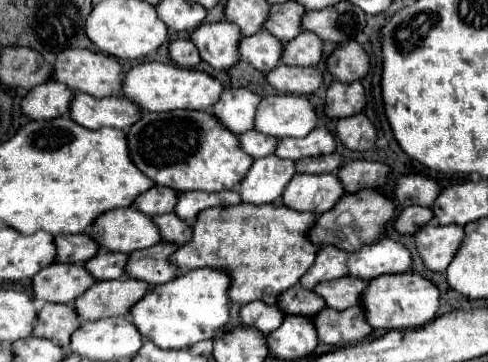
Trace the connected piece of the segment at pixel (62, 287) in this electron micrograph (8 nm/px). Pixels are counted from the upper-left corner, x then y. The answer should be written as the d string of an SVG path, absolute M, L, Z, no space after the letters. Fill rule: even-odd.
M51 263L33 277L33 295L49 303L73 303L93 281L83 265Z

